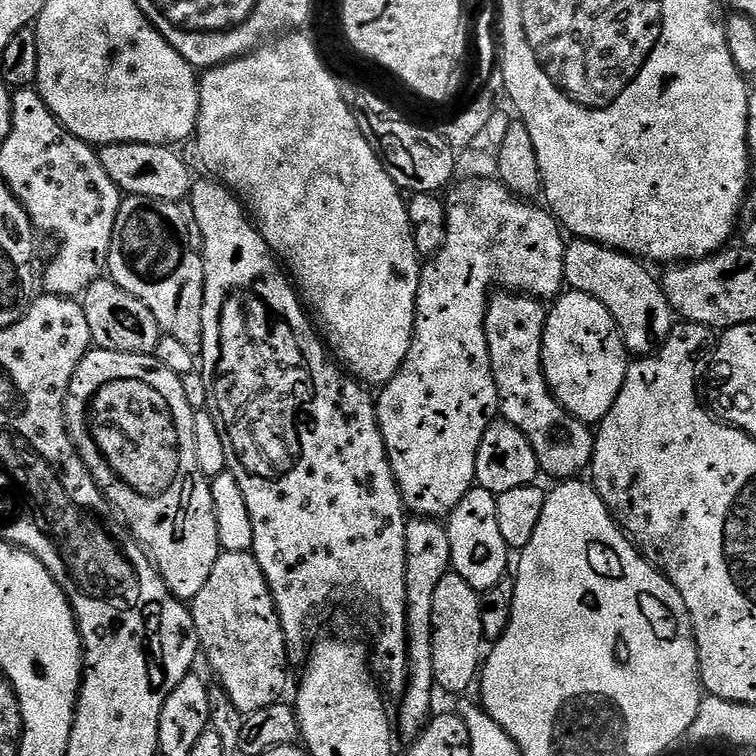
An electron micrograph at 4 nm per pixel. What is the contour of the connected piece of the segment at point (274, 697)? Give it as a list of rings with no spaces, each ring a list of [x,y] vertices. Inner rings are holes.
[[[221,551],[218,562],[214,562],[214,570],[210,570],[210,578],[206,578],[206,586],[198,590],[198,594],[190,602],[190,611],[194,618],[194,626],[198,630],[200,647],[206,657],[211,671],[218,684],[229,695],[230,702],[243,714],[257,712],[266,706],[277,703],[288,684],[288,641],[284,639],[284,631],[280,625],[280,615],[268,588],[266,578],[262,574],[262,566],[258,566],[251,552]]]

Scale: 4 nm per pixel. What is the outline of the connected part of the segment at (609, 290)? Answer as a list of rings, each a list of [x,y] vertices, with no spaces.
[[[573,239],[564,250],[565,285],[571,291],[590,294],[590,298],[598,298],[598,302],[602,302],[602,306],[606,306],[606,310],[610,310],[620,331],[620,336],[624,340],[624,347],[636,358],[650,356],[653,352],[658,351],[667,342],[674,323],[674,309],[668,302],[668,295],[665,294],[661,281],[657,277],[655,280],[648,273],[647,267],[649,268],[647,263],[641,262],[635,256],[595,244],[592,240]]]

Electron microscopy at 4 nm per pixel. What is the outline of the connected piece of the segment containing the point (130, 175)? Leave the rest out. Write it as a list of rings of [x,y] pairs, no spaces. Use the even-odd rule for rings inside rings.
[[[106,144],[99,149],[102,166],[106,166],[106,174],[110,174],[121,193],[180,202],[192,190],[194,173],[176,152],[179,151],[175,147],[163,144]]]

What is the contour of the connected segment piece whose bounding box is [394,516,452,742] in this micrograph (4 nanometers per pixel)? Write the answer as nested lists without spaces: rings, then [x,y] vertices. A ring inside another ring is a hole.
[[[416,516],[409,519],[406,526],[406,622],[408,623],[408,684],[404,687],[404,695],[399,697],[400,713],[395,713],[394,720],[398,732],[408,742],[424,733],[424,727],[434,715],[432,709],[432,691],[437,691],[436,671],[434,670],[434,590],[438,590],[438,582],[452,566],[450,558],[450,538],[448,529],[439,519],[427,516]]]

